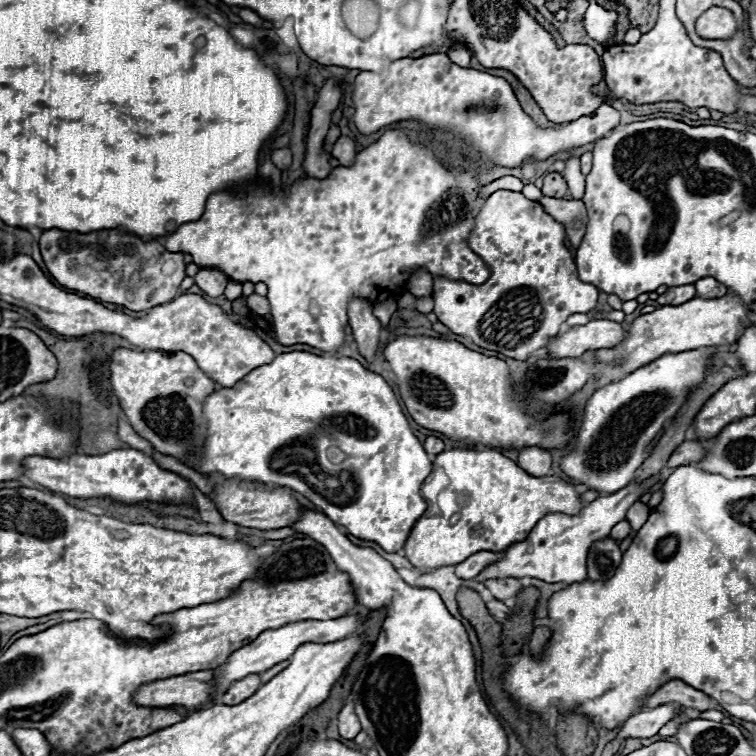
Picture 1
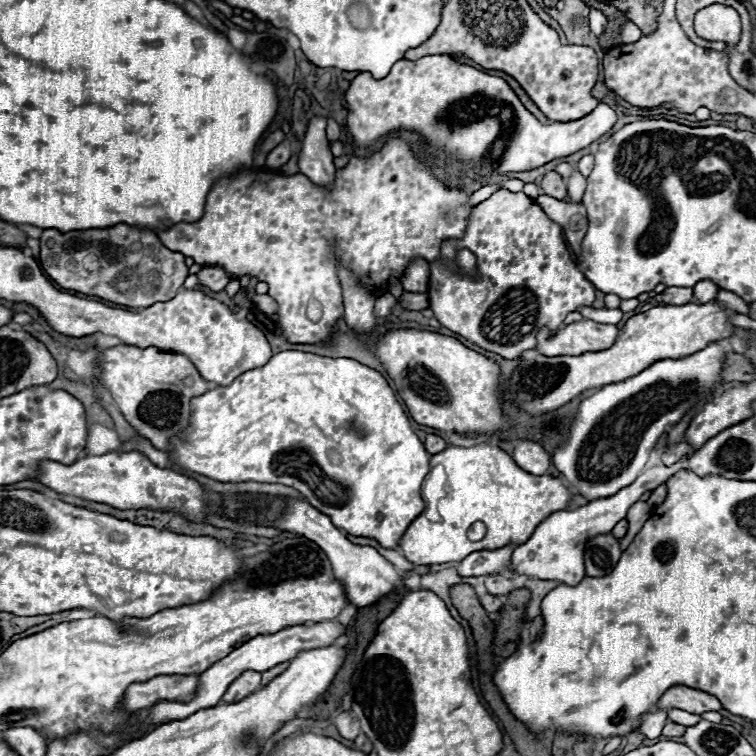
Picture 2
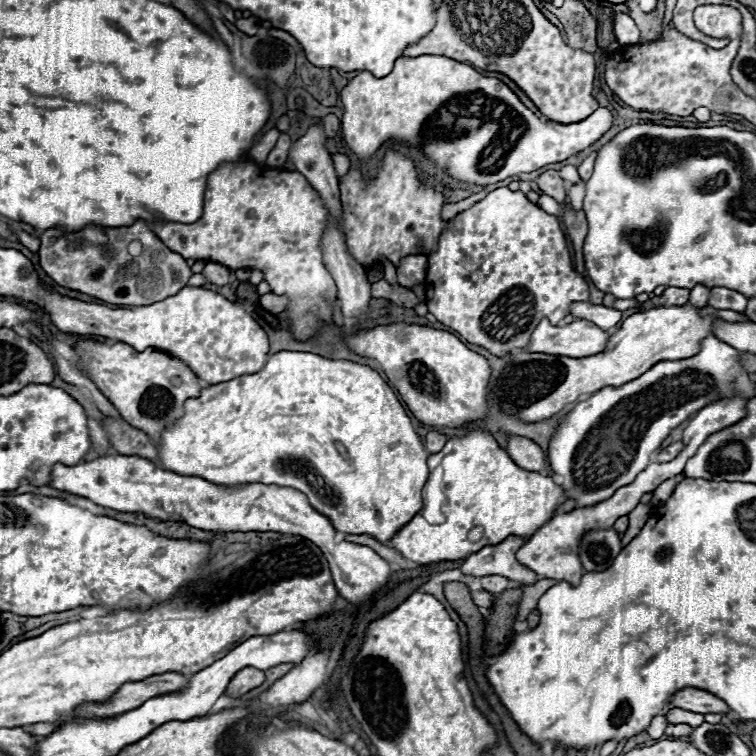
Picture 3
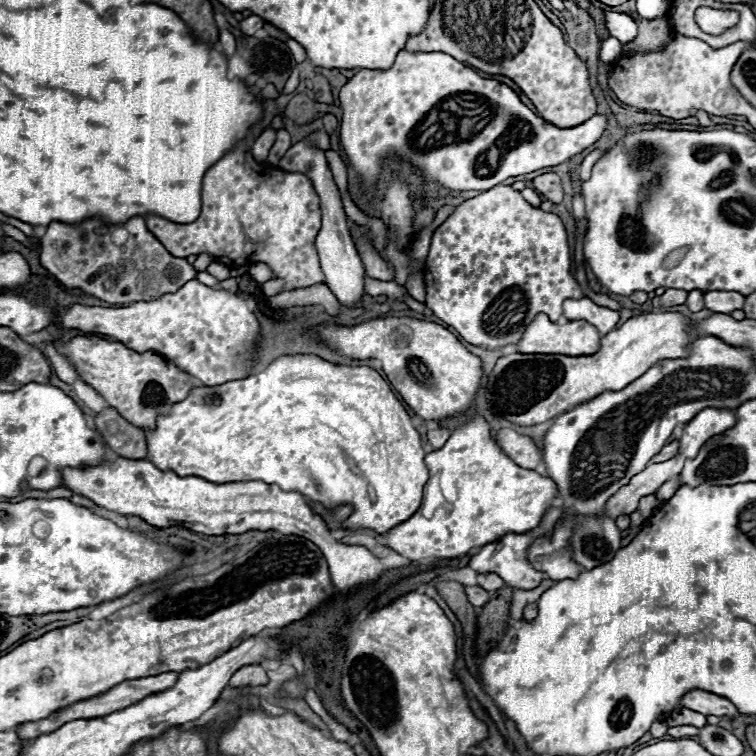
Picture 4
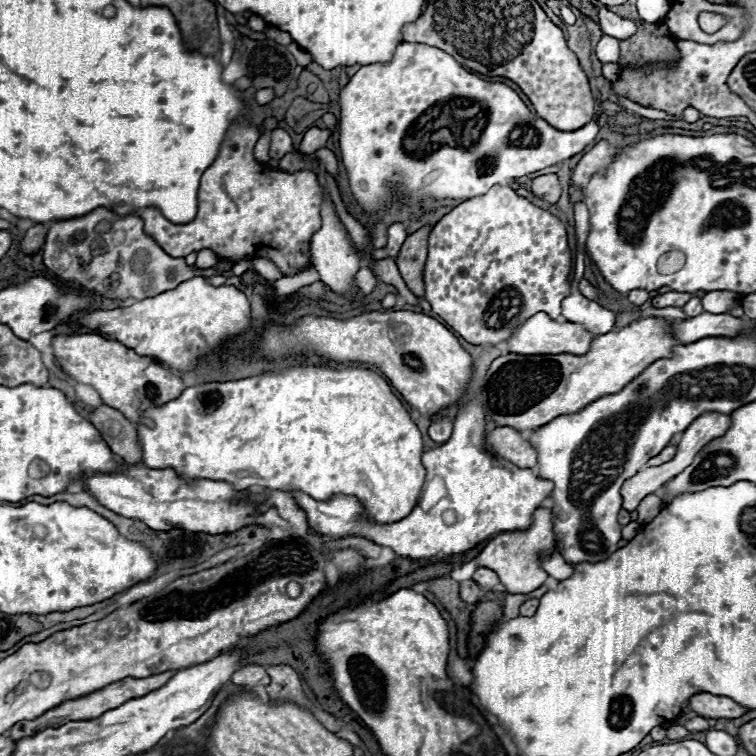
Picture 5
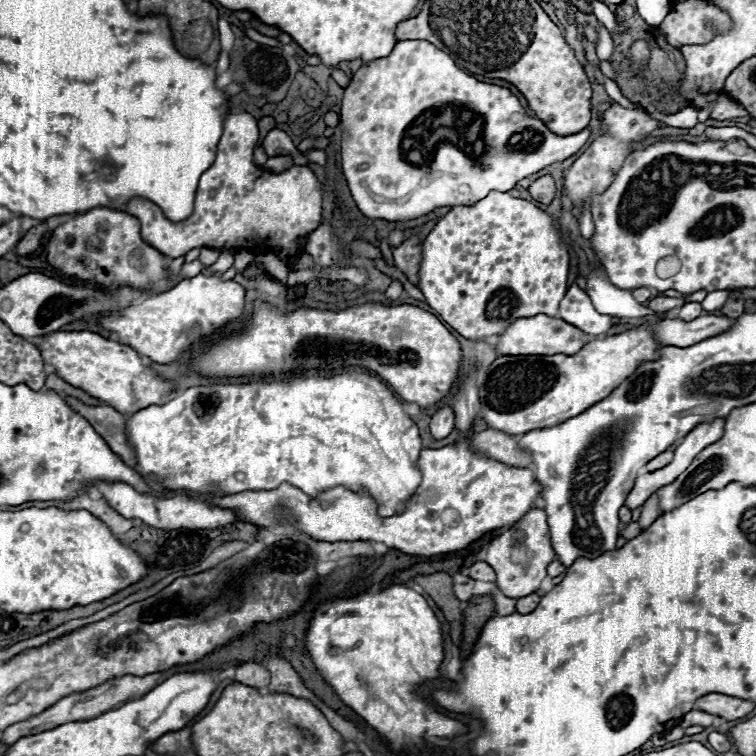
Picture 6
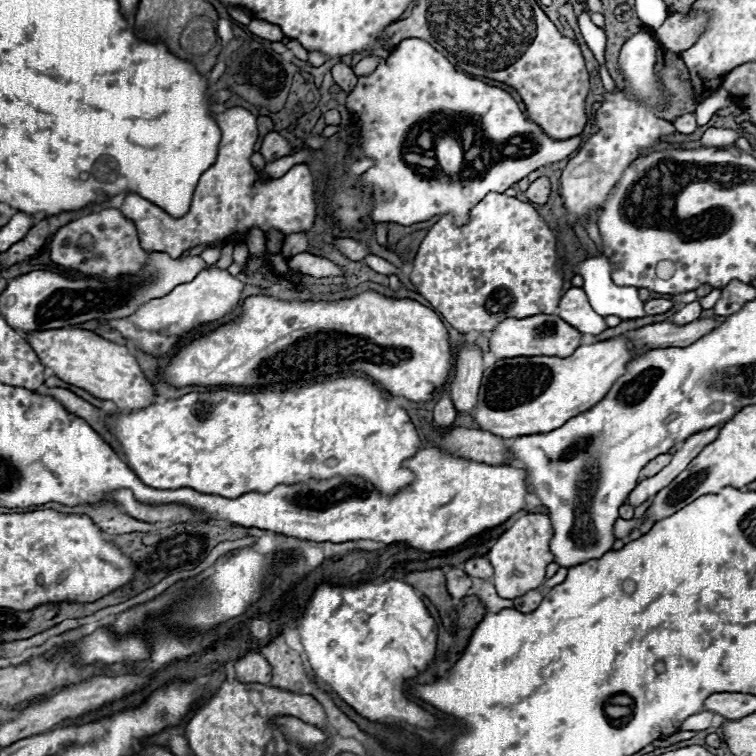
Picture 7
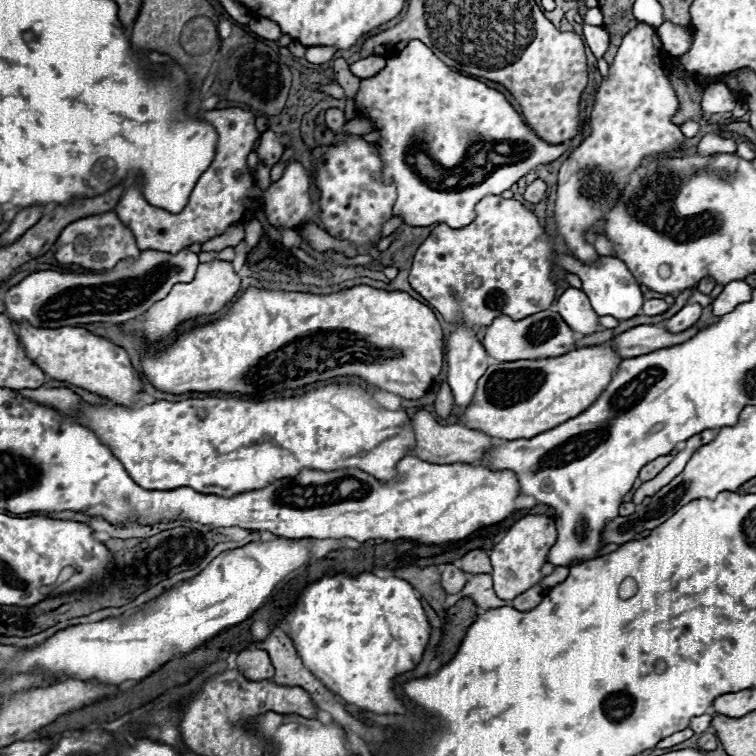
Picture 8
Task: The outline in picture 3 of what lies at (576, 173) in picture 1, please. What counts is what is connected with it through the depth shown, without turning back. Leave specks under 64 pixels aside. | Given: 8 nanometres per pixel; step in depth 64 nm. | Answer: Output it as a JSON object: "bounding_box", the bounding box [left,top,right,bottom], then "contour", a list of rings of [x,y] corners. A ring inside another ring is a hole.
{"bounding_box":[568,182,584,210],"contour":[[[584,182],[574,184],[574,186],[570,188],[568,196],[570,196],[570,206],[572,206],[574,210],[582,210],[582,200],[584,200]]]}

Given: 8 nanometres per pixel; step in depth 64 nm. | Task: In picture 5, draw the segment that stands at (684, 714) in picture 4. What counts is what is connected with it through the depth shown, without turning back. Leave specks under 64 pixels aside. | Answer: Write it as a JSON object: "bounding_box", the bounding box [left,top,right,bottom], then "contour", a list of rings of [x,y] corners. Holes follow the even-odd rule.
{"bounding_box":[676,714,710,732],"contour":[[[682,714],[678,720],[676,720],[678,724],[684,724],[688,730],[692,730],[692,732],[702,732],[702,730],[708,730],[710,726],[708,726],[708,722],[704,720],[704,718],[692,718],[692,720],[686,720],[686,716]]]}

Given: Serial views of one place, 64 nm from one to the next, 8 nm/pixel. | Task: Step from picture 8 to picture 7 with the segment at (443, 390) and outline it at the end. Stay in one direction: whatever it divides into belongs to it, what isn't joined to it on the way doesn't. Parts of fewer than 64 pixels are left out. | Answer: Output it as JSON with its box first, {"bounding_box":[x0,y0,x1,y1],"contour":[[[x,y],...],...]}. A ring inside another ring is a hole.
{"bounding_box":[434,390,456,430],"contour":[[[444,390],[438,404],[434,406],[434,426],[438,430],[446,430],[446,428],[450,428],[454,418],[456,418],[456,408],[454,408],[454,404],[450,400],[448,390]]]}

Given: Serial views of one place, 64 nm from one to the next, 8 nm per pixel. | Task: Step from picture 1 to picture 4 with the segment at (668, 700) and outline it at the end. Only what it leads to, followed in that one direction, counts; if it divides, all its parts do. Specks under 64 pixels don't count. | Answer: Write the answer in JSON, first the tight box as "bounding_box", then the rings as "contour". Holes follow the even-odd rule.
{"bounding_box":[680,690,738,716],"contour":[[[704,690],[688,692],[682,698],[680,706],[694,710],[694,712],[700,712],[704,716],[734,716],[734,714],[738,714],[738,708],[730,700],[716,696],[716,694],[710,694],[710,692],[704,692]]]}

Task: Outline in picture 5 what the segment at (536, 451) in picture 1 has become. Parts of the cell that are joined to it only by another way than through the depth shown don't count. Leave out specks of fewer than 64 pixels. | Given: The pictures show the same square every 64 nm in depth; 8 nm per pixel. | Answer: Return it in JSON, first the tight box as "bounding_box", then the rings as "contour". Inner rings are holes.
{"bounding_box":[486,428,536,468],"contour":[[[494,428],[486,434],[486,446],[500,458],[516,464],[518,468],[534,468],[536,466],[536,450],[528,446],[528,442],[520,436],[520,432],[512,428]]]}

